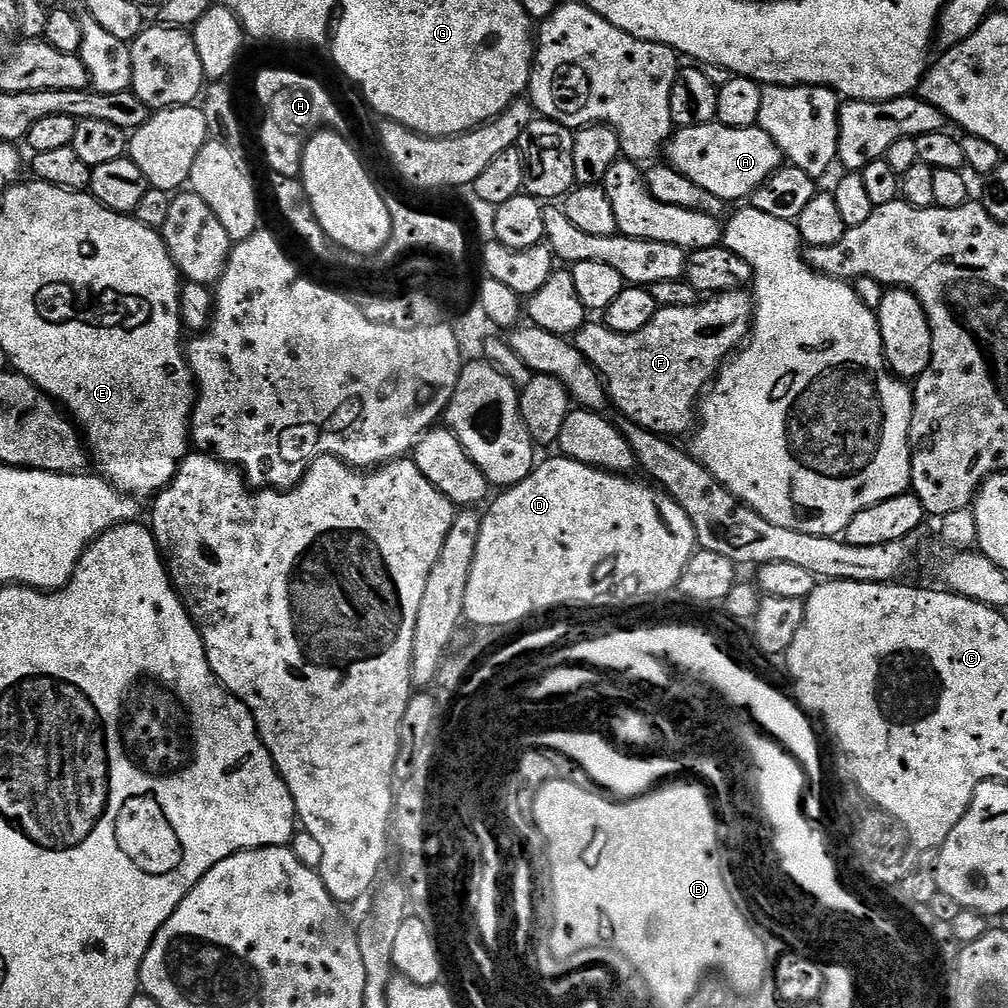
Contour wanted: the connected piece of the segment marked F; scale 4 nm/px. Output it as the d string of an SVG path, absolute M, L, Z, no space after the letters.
M744 290L718 292L701 299L694 306L660 308L654 318L650 318L650 322L642 326L642 330L629 336L618 336L615 332L609 332L607 324L603 322L588 322L576 333L574 343L600 373L611 403L614 408L616 404L617 410L625 416L625 421L660 436L680 438L676 436L693 431L698 420L698 401L702 393L715 381L722 365L733 355L742 338L749 335L754 319L754 300L746 293L748 292Z

